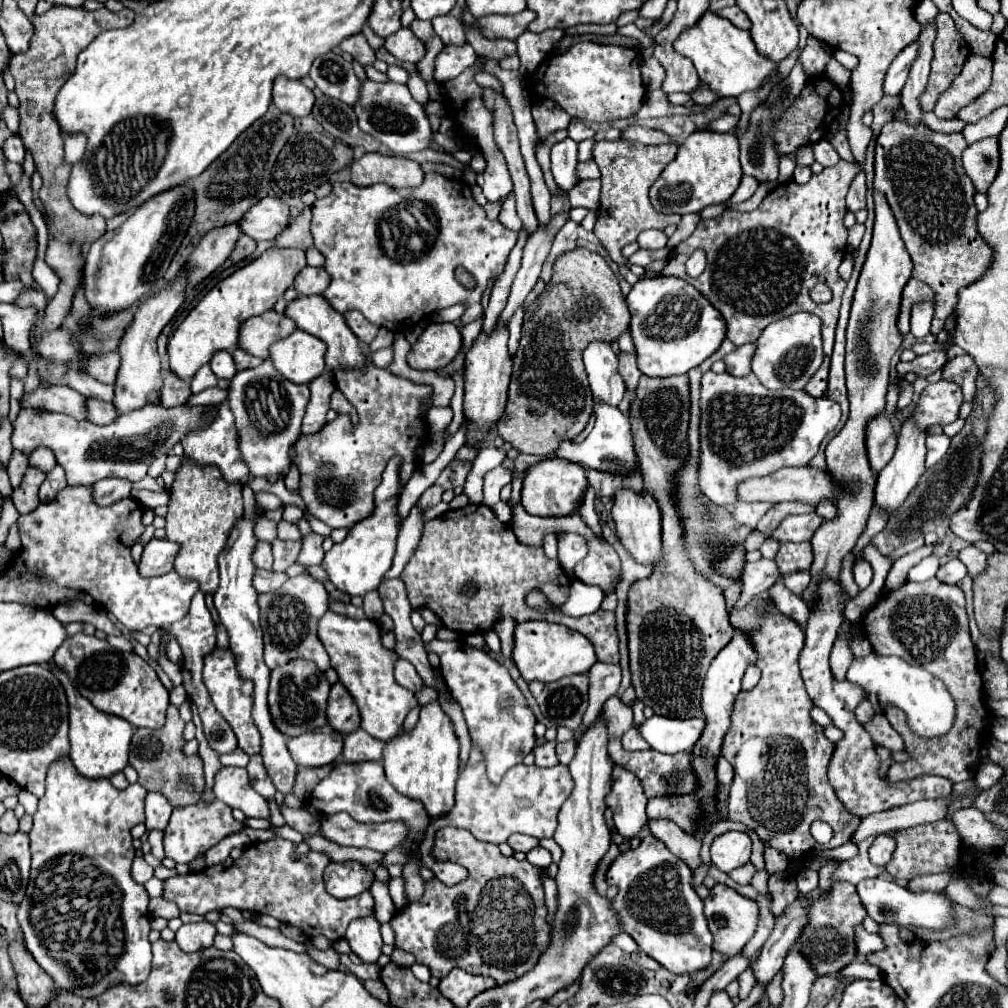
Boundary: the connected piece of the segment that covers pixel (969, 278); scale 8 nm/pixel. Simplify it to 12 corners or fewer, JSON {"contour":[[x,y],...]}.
{"contour":[[895,119],[875,147],[933,335],[995,253],[961,133]]}

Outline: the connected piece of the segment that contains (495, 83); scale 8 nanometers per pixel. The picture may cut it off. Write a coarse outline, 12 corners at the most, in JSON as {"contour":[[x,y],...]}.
{"contour":[[478,73],[475,81],[503,94],[499,80],[488,73]]}

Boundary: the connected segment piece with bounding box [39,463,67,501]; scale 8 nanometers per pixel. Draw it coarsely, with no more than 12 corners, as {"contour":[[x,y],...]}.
{"contour":[[57,465],[47,473],[39,499],[53,499],[67,485],[63,467]]}

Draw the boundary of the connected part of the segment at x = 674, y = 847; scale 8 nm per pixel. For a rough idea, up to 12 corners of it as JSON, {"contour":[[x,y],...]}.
{"contour":[[669,821],[647,823],[667,849],[695,871],[703,865],[701,839]]}

